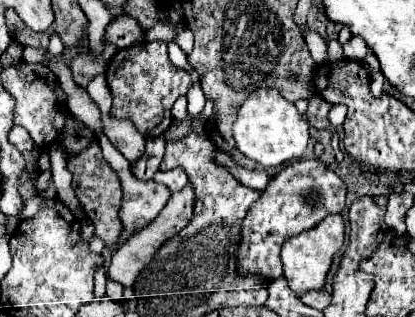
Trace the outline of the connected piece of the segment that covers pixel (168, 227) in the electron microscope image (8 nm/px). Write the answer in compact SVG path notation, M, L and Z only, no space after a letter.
M188 183L188 187L184 187L182 191L178 193L172 193L166 207L160 211L160 215L148 225L144 227L142 231L134 233L130 239L126 239L112 255L112 261L110 261L110 267L106 269L106 279L110 281L116 281L120 283L122 287L130 287L134 283L134 279L138 277L138 271L142 271L142 267L146 267L146 263L150 263L150 259L154 257L154 251L158 251L158 247L170 239L170 235L176 235L188 221L190 221L190 215L192 215L192 209L194 209L194 191Z

